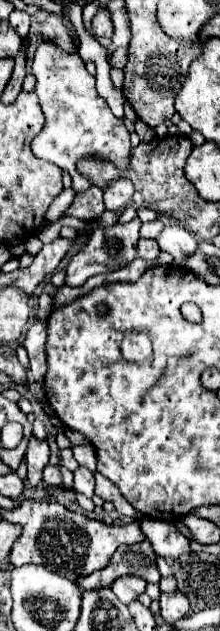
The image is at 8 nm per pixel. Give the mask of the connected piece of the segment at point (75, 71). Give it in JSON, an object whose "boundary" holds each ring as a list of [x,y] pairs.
{"boundary":[[[43,40],[33,58],[33,76],[37,78],[35,94],[39,96],[45,126],[33,138],[31,152],[47,162],[57,164],[59,168],[71,174],[71,188],[75,192],[83,192],[91,186],[87,178],[83,178],[75,170],[75,162],[87,154],[97,154],[117,164],[117,168],[127,168],[127,156],[131,150],[129,130],[123,124],[123,118],[113,116],[107,102],[95,90],[95,76],[85,70],[85,64],[77,50],[63,50],[53,40]]]}

